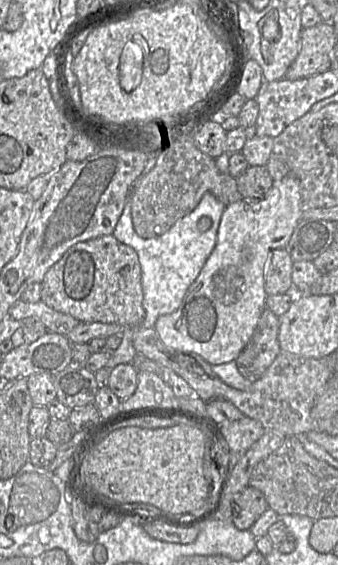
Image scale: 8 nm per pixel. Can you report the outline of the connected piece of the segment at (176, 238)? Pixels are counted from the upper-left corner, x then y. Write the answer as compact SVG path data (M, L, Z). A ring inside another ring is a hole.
M129 192L123 212L112 234L138 254L145 317L139 326L125 327L121 344L112 351L106 367L114 368L119 364L132 363L138 355L133 345L134 331L138 327L153 328L158 317L173 313L180 306L189 286L199 275L216 245L217 232L225 207L226 205L212 193L206 192L199 204L190 213L182 216L165 234L157 238L143 239L133 227Z

